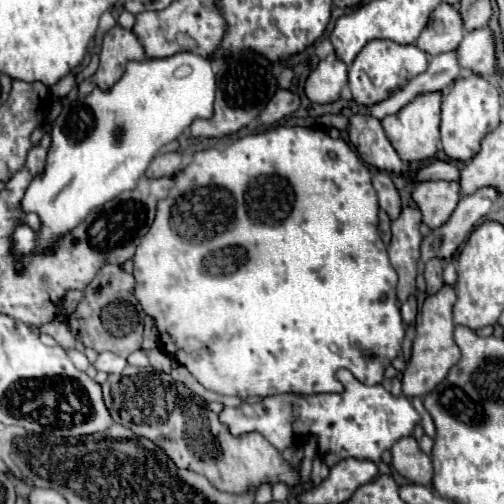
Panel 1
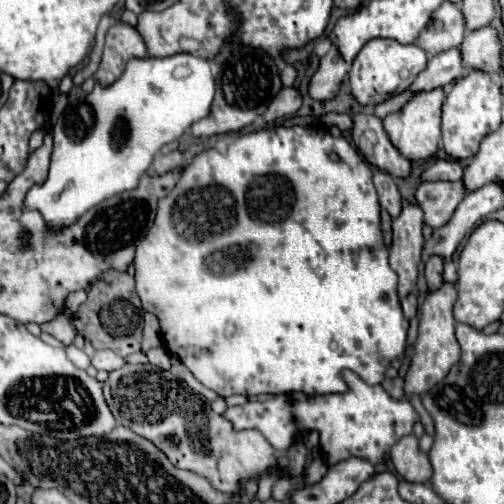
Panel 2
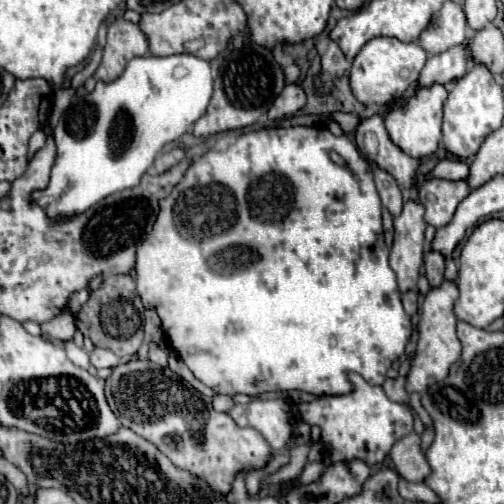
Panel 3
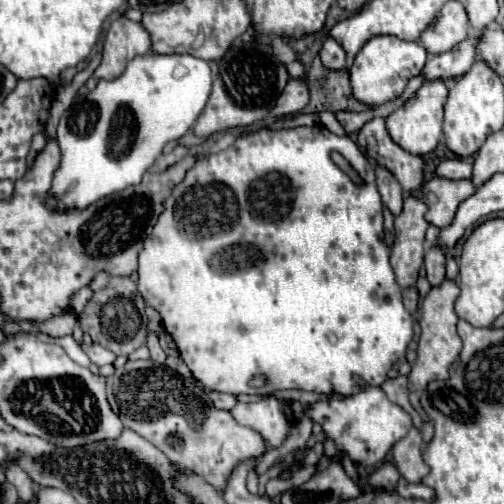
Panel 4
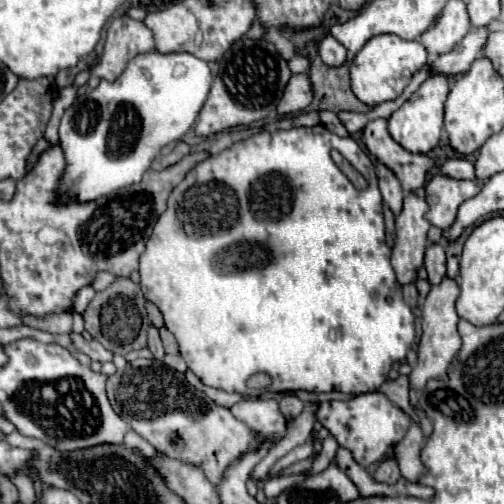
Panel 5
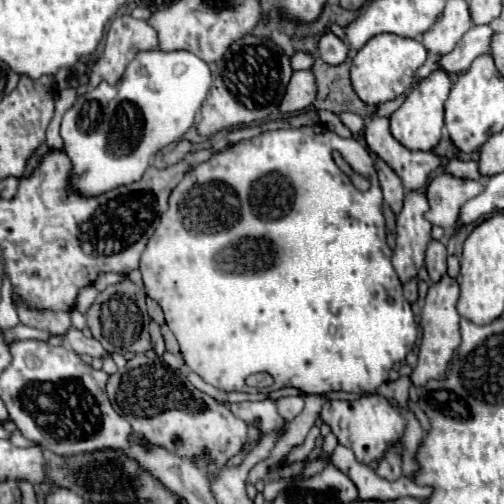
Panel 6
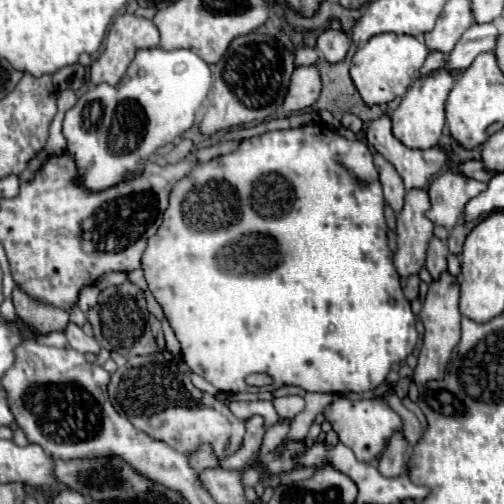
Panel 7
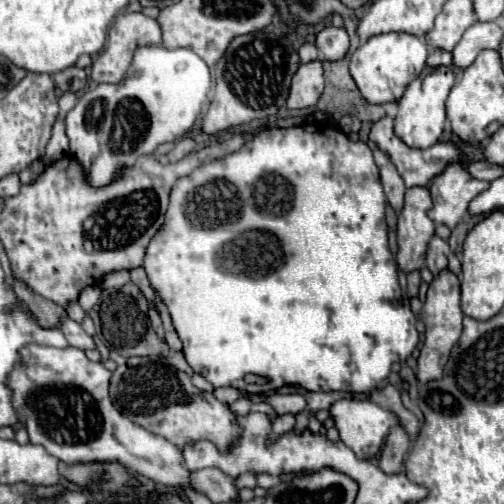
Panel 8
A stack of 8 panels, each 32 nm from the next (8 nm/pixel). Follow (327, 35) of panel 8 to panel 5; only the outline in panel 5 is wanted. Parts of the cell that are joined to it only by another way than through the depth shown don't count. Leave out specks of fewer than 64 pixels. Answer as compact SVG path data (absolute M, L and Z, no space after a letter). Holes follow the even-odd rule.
M330 34L322 40L318 52L320 52L322 62L328 66L342 66L346 62L346 48Z

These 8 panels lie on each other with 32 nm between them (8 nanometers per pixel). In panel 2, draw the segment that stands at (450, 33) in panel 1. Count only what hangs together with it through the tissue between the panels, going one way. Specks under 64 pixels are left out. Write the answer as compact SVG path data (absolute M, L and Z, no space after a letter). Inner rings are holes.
M442 2L442 6L432 14L430 24L424 28L424 32L420 32L416 44L430 56L436 56L460 46L464 34L466 26L460 8L452 2Z

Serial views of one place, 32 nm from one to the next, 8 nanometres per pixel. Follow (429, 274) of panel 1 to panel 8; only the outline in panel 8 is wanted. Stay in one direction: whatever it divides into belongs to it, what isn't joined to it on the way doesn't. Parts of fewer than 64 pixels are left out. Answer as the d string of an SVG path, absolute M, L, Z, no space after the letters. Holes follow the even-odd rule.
M434 236L430 240L428 254L426 254L426 266L428 266L428 270L434 276L438 276L446 268L446 254L448 252L450 252L450 248L448 248L448 242L446 240L442 240L438 236Z

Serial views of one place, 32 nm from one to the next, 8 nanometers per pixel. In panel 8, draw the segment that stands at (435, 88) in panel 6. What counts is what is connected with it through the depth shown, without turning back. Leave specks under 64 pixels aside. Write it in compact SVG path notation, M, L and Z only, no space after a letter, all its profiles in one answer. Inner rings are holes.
M446 66L428 70L422 76L418 76L412 84L408 84L404 96L398 102L398 114L394 118L394 132L406 146L430 148L440 140L444 122L446 122L444 104L446 104L446 98L448 98L448 92L452 90L452 86L454 86L454 74Z

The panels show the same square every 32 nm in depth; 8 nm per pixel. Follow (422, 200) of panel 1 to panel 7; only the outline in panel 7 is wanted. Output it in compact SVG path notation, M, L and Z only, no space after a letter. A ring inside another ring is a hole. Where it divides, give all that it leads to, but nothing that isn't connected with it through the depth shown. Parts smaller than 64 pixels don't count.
M446 170L444 174L436 176L428 188L432 204L432 208L426 212L428 220L438 226L444 226L446 230L452 230L460 220L466 202L478 196L484 188L486 188L484 182Z

